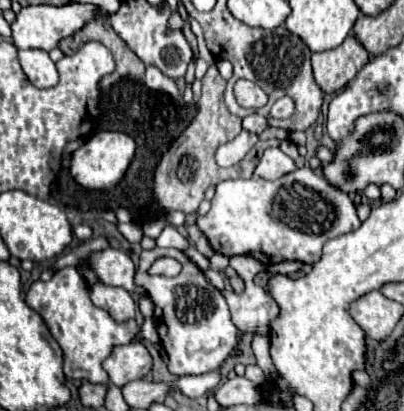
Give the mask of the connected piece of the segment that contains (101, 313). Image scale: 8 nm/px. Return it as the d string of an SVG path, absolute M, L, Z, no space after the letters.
M75 266L57 270L49 282L33 282L25 302L29 308L41 314L41 318L49 326L49 332L59 342L63 350L63 372L67 378L87 380L93 384L109 384L109 376L101 368L101 362L111 354L115 346L129 344L135 338L135 320L131 320L131 324L119 324L111 320L105 310L93 306L89 298L89 286Z

